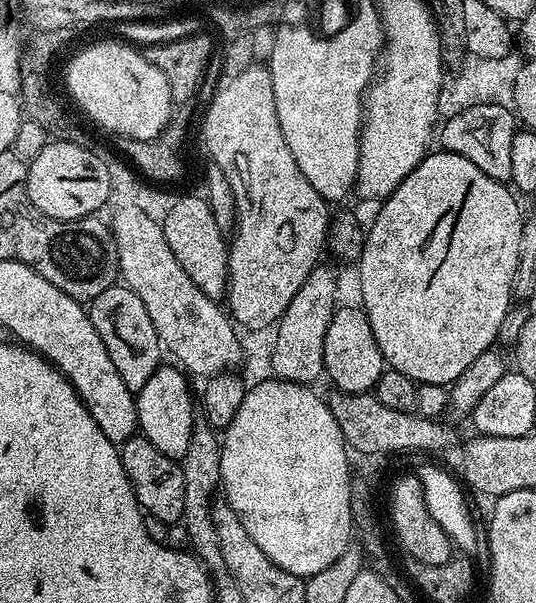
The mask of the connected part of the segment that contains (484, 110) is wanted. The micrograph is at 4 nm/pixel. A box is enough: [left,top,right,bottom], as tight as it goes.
[439,103,519,181]

